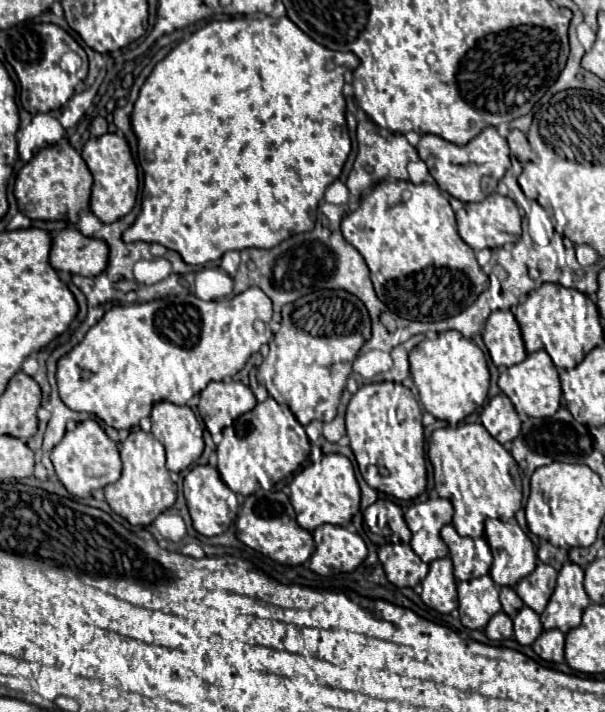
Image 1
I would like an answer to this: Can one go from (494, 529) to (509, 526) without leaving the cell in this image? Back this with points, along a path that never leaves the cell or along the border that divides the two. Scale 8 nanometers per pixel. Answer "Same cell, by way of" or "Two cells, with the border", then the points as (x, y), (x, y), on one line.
Same cell, by way of (501, 527)

